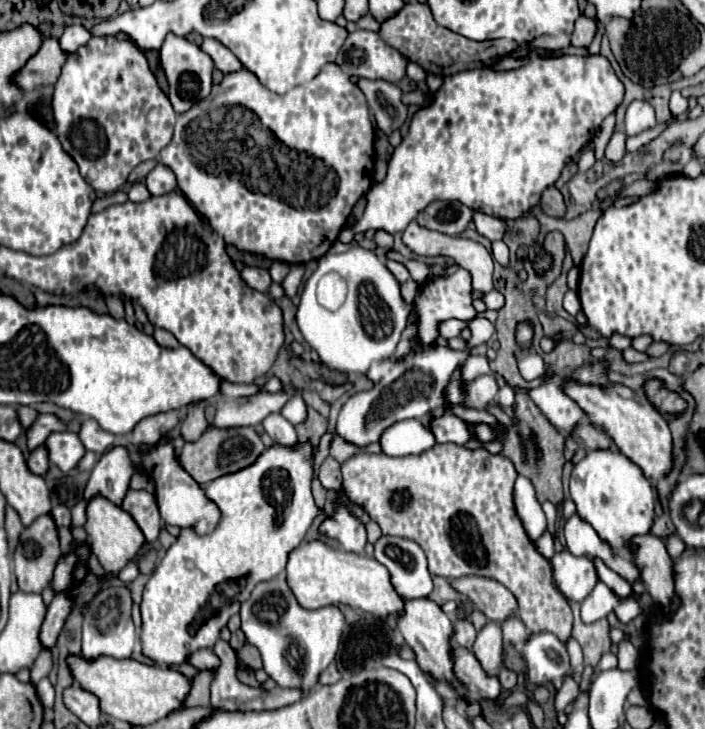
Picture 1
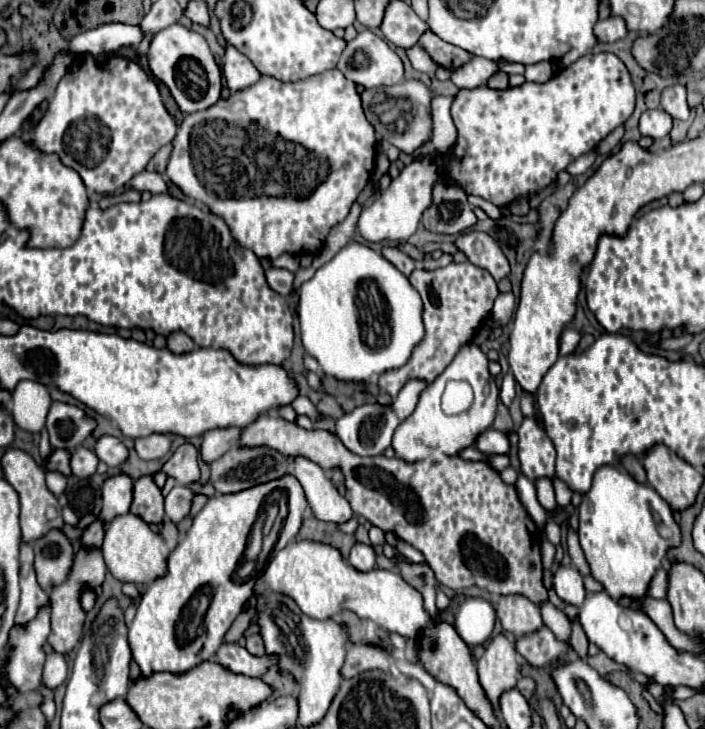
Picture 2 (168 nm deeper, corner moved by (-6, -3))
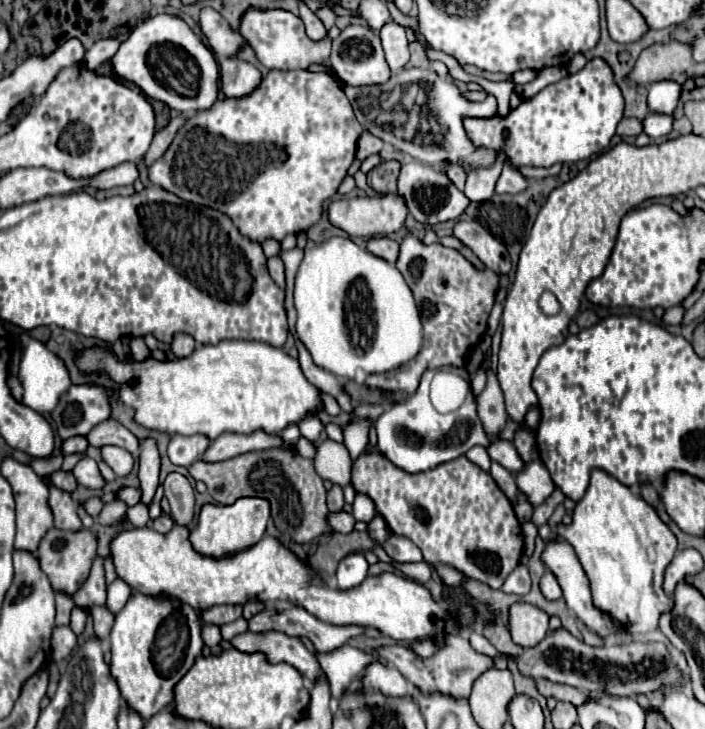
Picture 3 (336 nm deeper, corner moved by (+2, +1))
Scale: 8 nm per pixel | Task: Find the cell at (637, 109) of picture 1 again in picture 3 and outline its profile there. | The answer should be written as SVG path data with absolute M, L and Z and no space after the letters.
M649 113L647 119L643 121L643 129L651 139L665 137L673 129L673 117L671 115L661 115L661 113Z

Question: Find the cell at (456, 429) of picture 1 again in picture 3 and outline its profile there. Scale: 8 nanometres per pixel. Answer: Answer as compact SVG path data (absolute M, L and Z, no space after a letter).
M497 439L489 445L489 457L497 463L501 463L509 473L517 475L519 471L525 469L525 461L521 459L521 455L517 453L515 445L511 441L503 441L503 439Z

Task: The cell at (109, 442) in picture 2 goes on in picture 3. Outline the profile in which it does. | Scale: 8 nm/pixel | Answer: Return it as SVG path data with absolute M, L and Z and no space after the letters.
M105 447L101 449L101 455L103 455L103 461L115 471L115 475L119 477L127 477L133 469L133 455L121 447Z

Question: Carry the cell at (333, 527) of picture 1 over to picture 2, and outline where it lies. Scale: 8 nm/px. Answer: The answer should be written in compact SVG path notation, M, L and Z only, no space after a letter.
M355 543L349 555L349 563L359 569L359 571L369 571L375 567L375 553L371 545L365 543Z

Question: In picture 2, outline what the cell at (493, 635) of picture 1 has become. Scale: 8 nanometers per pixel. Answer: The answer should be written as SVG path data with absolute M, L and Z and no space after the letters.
M495 635L485 647L483 657L477 661L479 683L497 709L497 699L503 691L513 689L519 677L517 651L505 635Z

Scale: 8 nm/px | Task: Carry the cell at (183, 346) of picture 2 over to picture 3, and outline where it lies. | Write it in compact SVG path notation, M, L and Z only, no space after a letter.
M179 333L179 335L173 339L171 349L173 349L175 357L189 357L189 355L193 353L193 349L195 349L195 339L189 337L189 335L185 335L185 333Z

